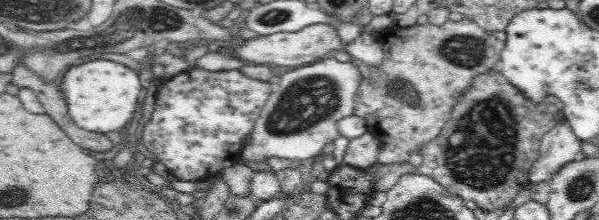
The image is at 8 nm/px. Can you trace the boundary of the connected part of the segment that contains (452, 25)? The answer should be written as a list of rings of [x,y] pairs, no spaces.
[[[464,17],[460,21],[449,20],[441,27],[427,23],[408,26],[408,29],[392,27],[379,32],[384,55],[380,67],[370,66],[372,78],[362,77],[362,85],[356,97],[356,114],[367,121],[369,130],[375,133],[381,143],[377,164],[392,166],[410,161],[410,157],[423,157],[423,152],[435,140],[438,140],[442,127],[450,119],[450,111],[460,99],[465,97],[466,89],[472,87],[476,76],[492,75],[498,68],[501,51],[505,41],[501,41],[492,32],[484,30],[474,20]]]

